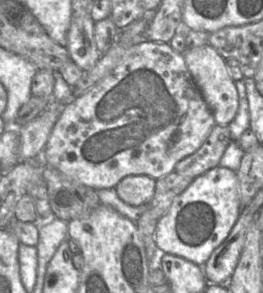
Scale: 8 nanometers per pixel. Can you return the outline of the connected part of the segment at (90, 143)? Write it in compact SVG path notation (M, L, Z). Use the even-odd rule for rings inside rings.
M144 40L132 45L110 74L63 108L44 147L42 159L46 165L93 189L115 188L129 175L159 179L171 173L179 161L200 148L215 124L183 54L174 51L169 43Z

